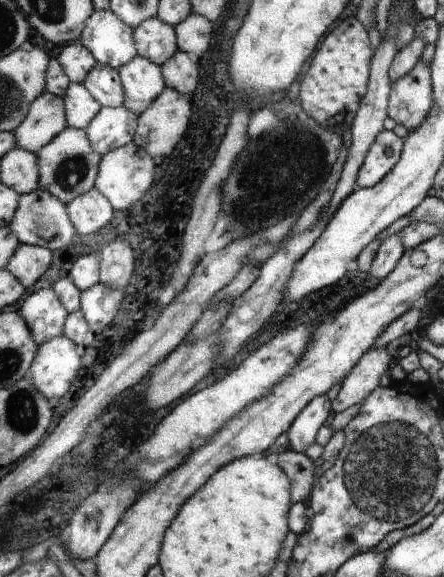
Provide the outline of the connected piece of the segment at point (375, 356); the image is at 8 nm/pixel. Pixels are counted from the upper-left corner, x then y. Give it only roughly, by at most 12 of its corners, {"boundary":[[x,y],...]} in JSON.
{"boundary":[[371,347],[332,401],[336,413],[361,403],[390,372],[386,347]]}

